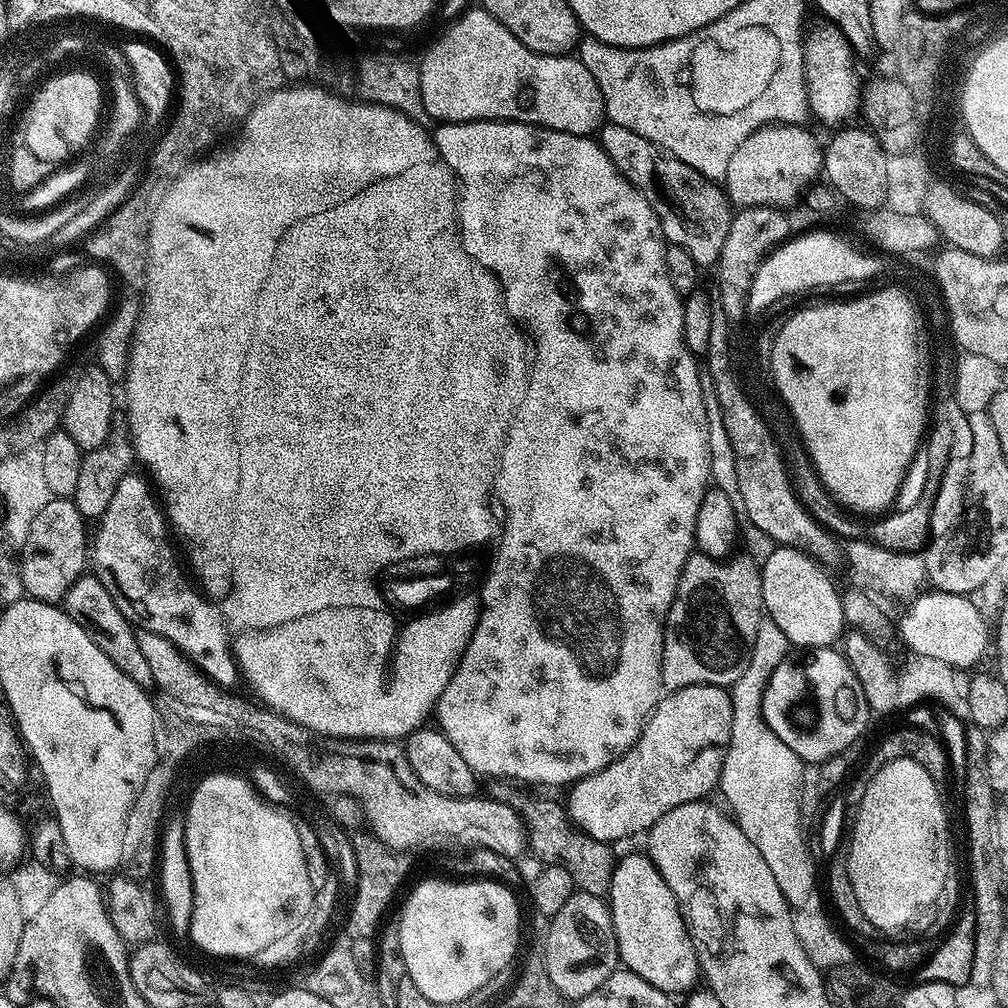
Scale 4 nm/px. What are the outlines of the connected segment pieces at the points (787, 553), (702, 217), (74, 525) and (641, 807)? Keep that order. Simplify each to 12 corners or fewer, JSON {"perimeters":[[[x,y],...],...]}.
{"perimeters":[[[799,548],[762,562],[767,619],[826,648],[846,625],[838,588]],[[612,121],[598,141],[665,241],[719,261],[726,192]],[[53,498],[18,552],[24,591],[63,601],[85,575],[90,532]],[[732,694],[660,697],[618,759],[567,789],[613,842],[717,791]]]}

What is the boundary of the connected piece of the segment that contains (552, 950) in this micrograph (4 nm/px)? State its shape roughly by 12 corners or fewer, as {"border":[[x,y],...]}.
{"border":[[573,891],[542,966],[577,1002],[620,964],[612,909]]}

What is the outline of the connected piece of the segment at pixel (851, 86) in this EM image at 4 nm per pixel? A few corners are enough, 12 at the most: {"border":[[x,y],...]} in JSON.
{"border":[[825,26],[804,44],[811,113],[840,126],[861,111],[847,38]]}

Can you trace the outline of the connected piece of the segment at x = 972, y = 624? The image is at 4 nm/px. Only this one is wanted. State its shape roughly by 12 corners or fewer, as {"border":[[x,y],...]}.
{"border":[[925,591],[900,636],[917,656],[972,670],[990,648],[975,599]]}

